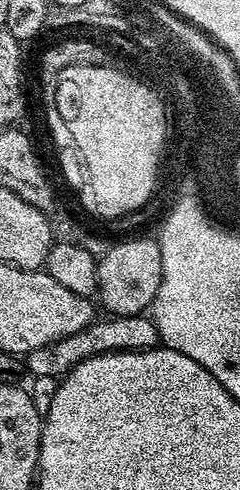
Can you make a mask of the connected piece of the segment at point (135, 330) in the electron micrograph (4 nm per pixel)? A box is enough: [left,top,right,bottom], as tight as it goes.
[24,314,161,380]

